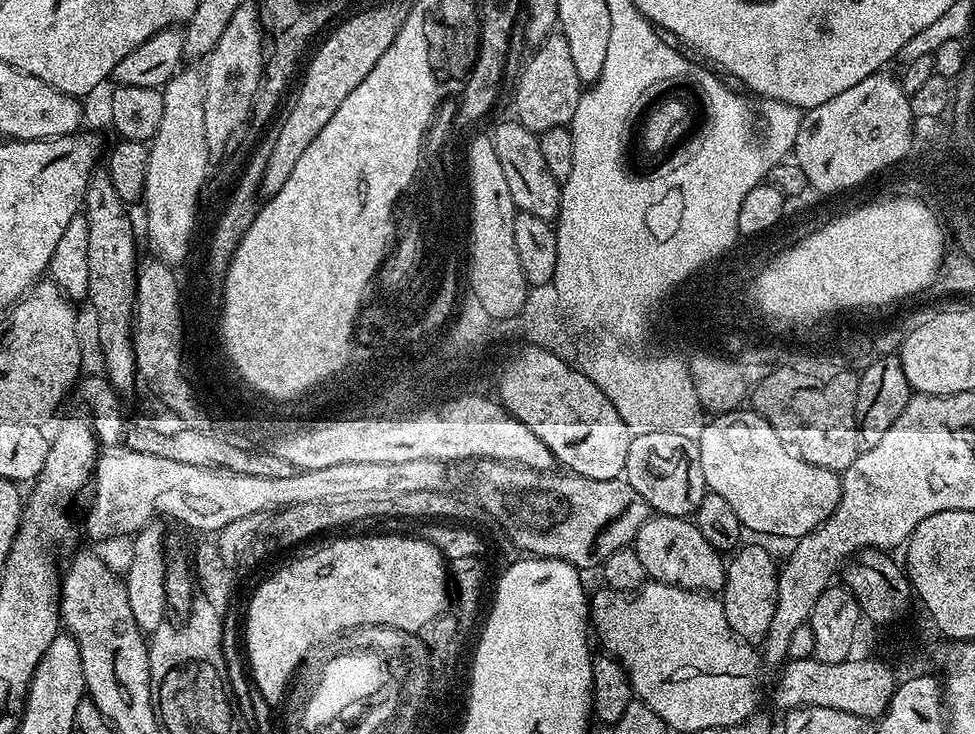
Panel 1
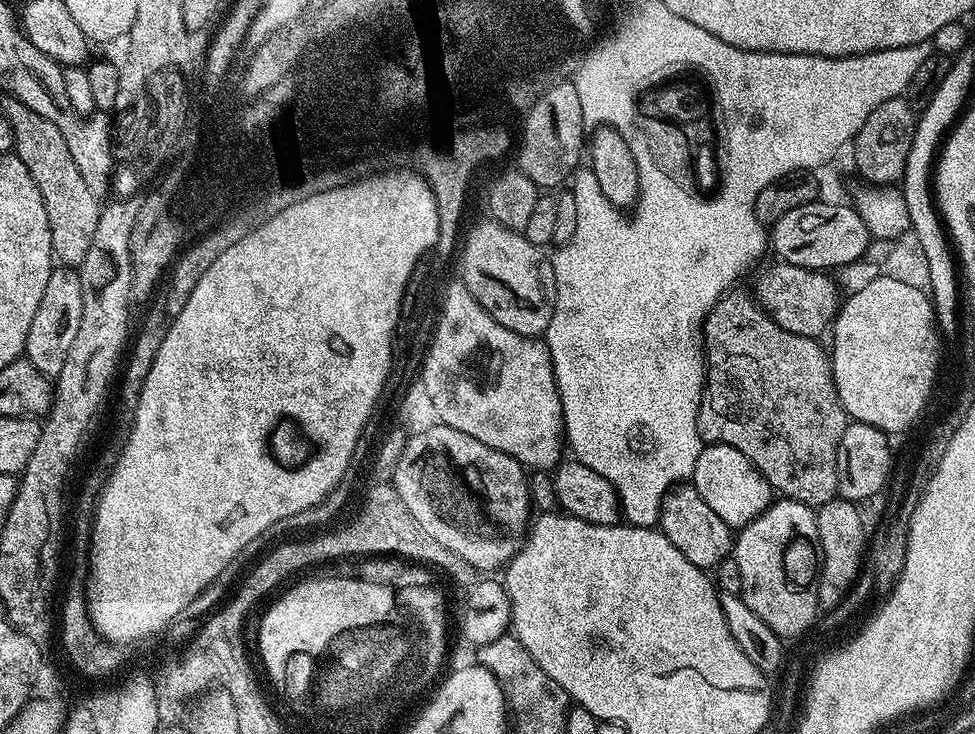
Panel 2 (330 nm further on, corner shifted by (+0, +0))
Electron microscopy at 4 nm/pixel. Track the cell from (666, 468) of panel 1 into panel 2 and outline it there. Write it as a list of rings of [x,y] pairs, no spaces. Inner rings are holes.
[[[691,483],[677,484],[664,496],[660,507],[659,531],[686,558],[686,562],[694,562],[694,566],[705,570],[715,570],[723,560],[729,559],[734,552],[734,532],[728,527],[710,506],[706,506],[702,494],[692,487]]]

